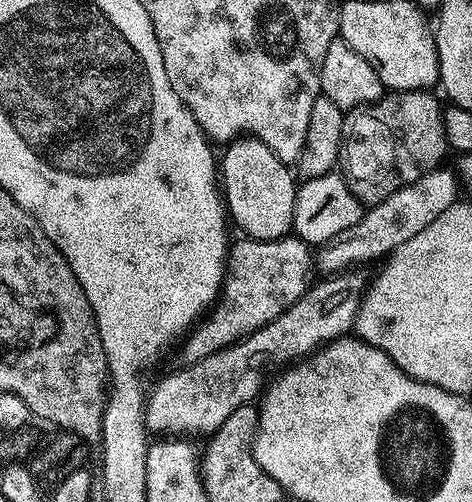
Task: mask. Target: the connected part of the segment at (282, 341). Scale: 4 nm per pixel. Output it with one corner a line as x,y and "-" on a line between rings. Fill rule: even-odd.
341,272
320,281
324,282
318,283
317,286
316,283
309,285
308,289
304,291
304,295
293,306
286,308
286,312
282,312
282,316
270,320
270,324
258,328
241,342
236,342
233,346
214,352
197,362
181,365
181,370
166,375
153,388
152,394
150,390
146,398
144,429
148,431
149,435
192,436
188,434
204,434
203,436
211,436
218,428
222,428
222,424
226,424
226,416
230,416
230,412
249,405
261,393
262,385
266,380
264,369
271,362
276,362
279,358
284,361
284,364
291,360
298,360
324,343
332,342
333,339
341,338
351,331
356,316
360,312
360,299
366,293
366,278
364,282
360,272

